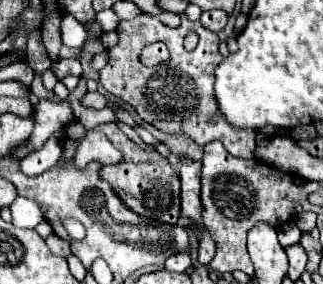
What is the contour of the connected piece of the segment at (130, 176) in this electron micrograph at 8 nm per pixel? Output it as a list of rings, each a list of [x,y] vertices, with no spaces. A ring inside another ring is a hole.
[[[102,123],[98,125],[98,131],[104,133],[122,151],[122,161],[118,165],[104,165],[100,169],[102,179],[106,179],[112,185],[112,191],[120,197],[120,201],[136,215],[176,225],[180,217],[180,179],[170,161],[162,157],[158,151],[146,151],[140,145],[136,145],[114,123]]]

